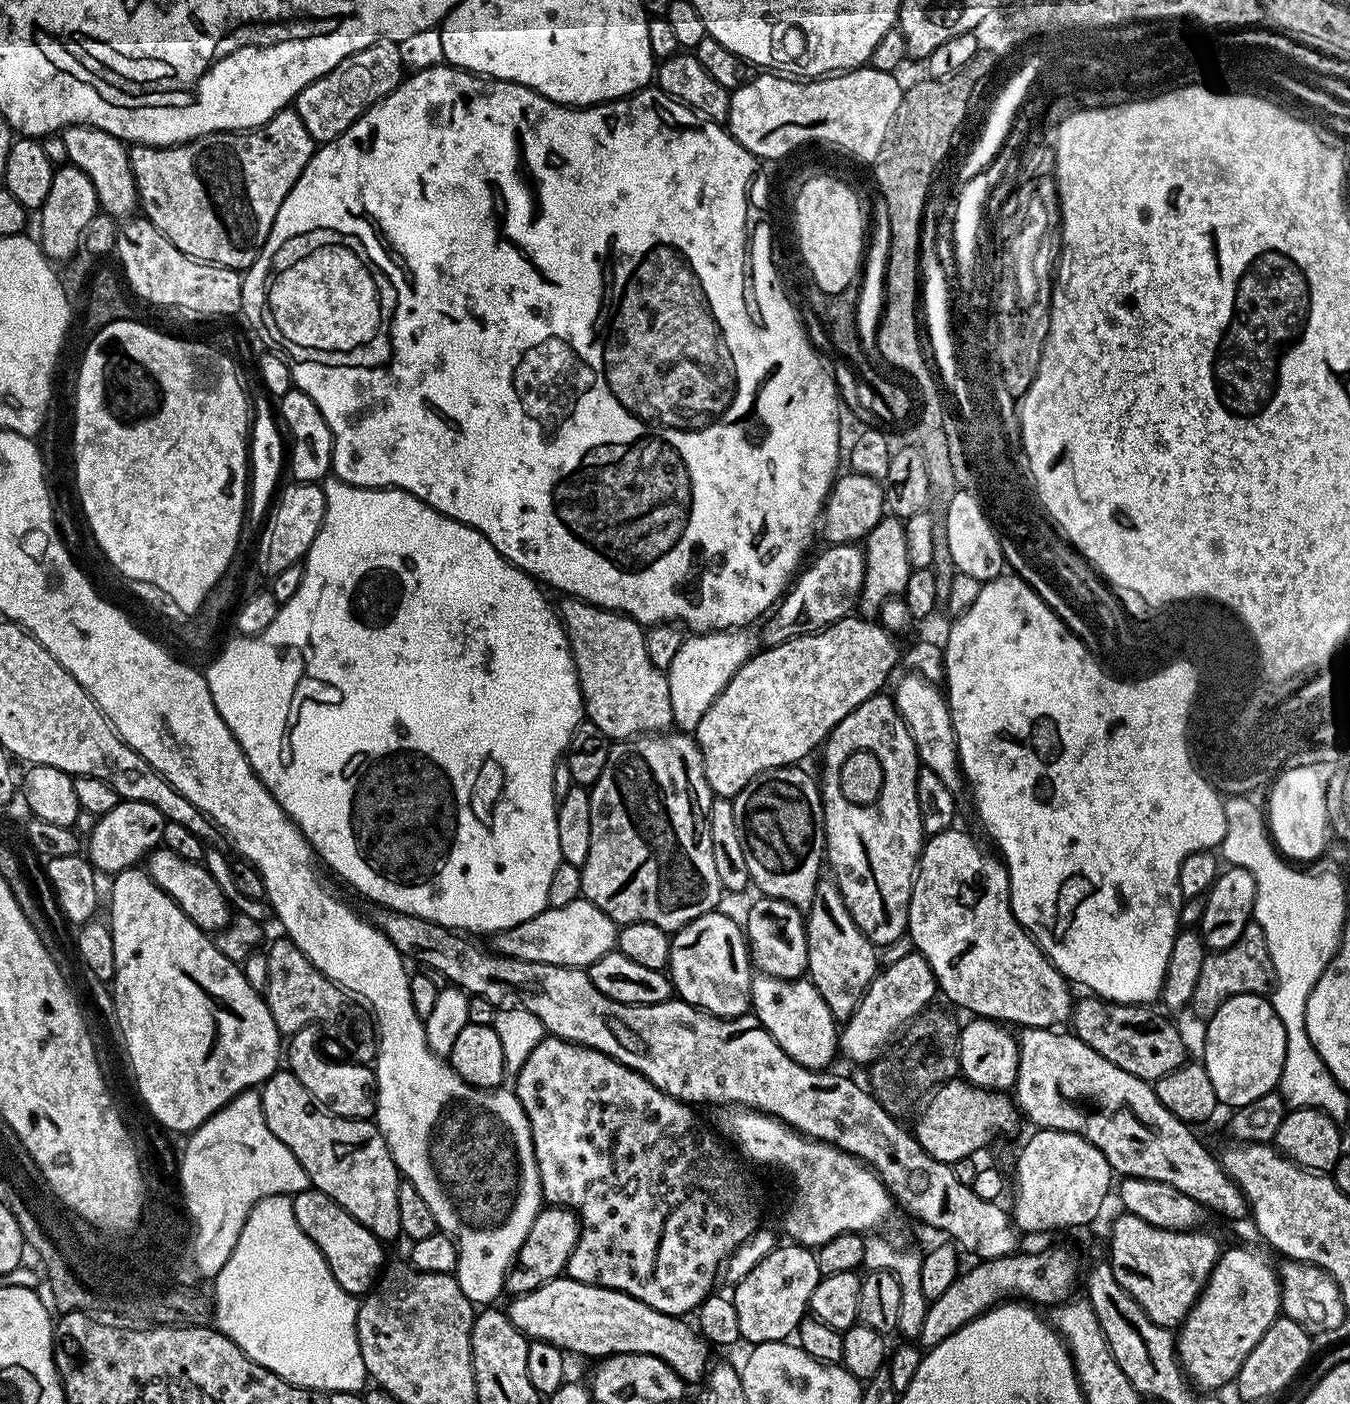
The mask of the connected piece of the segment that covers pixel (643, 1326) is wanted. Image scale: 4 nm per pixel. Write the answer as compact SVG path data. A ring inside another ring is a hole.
M557 1278L538 1286L538 1290L530 1290L521 1296L512 1296L510 1302L512 1305L507 1305L506 1308L510 1322L514 1322L516 1329L523 1332L529 1341L545 1340L568 1354L577 1352L580 1356L596 1356L595 1358L617 1356L623 1352L650 1354L654 1358L663 1358L685 1382L703 1381L710 1367L709 1345L687 1319L662 1314L658 1310L646 1306L646 1302L613 1288Z

